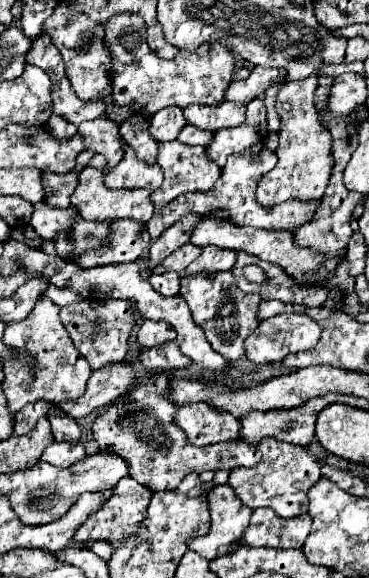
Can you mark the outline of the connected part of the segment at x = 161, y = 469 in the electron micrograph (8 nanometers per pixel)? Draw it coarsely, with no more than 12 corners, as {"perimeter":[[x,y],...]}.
{"perimeter":[[142,385],[100,415],[100,449],[152,491],[190,473],[254,467],[242,441],[196,447],[170,385]]}

